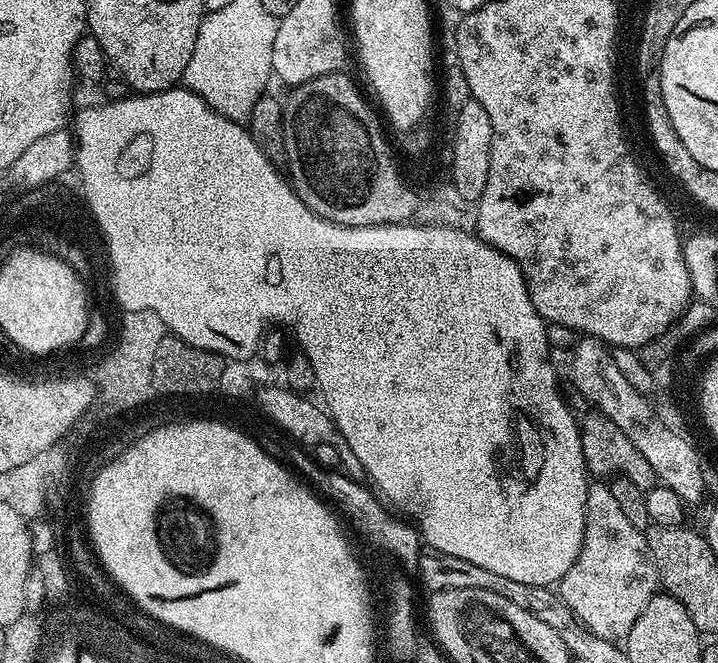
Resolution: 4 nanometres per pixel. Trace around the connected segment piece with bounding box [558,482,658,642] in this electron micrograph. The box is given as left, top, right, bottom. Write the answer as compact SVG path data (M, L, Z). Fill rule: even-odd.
M589 483L582 548L578 550L574 566L558 582L562 602L585 628L616 642L627 637L634 622L638 622L638 614L646 610L646 602L657 592L656 565L648 553L647 535L622 514L622 506L618 506L607 483Z

